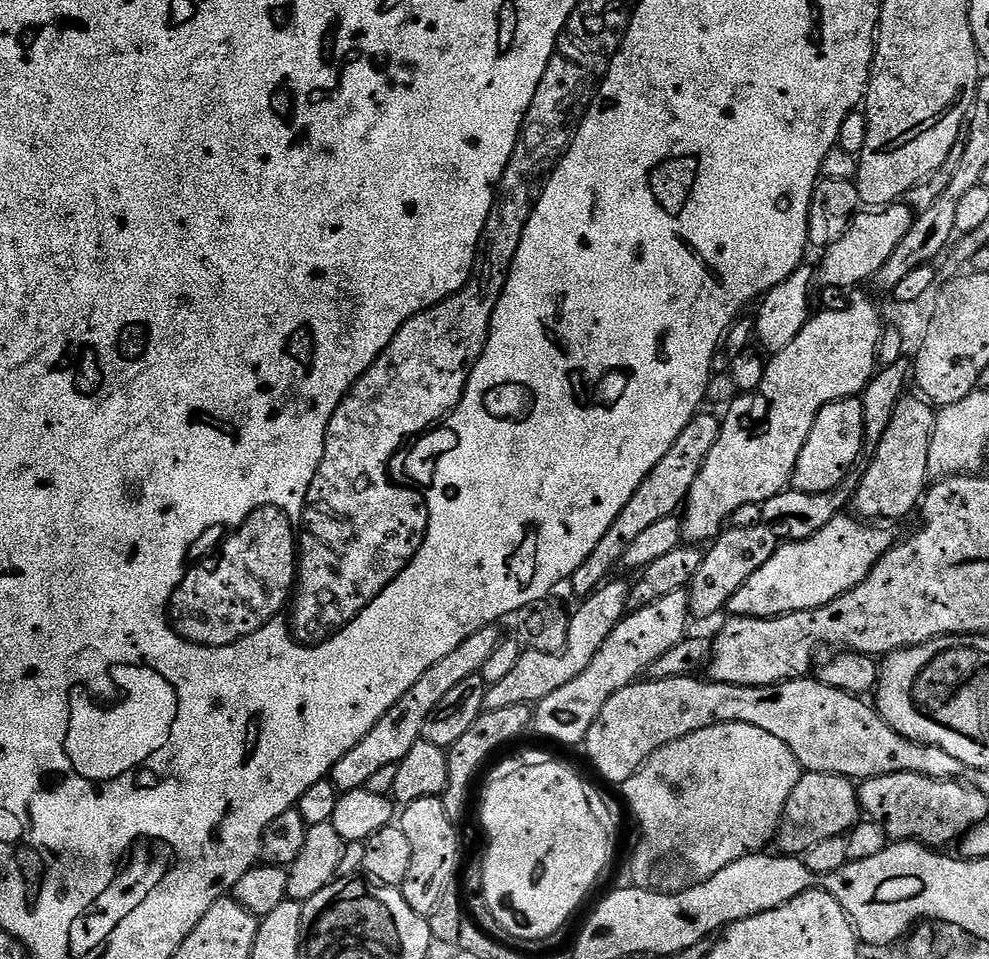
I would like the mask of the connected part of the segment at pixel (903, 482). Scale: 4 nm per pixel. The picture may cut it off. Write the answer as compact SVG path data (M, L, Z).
M911 394L901 399L890 418L890 424L871 456L868 469L854 497L854 512L868 522L892 522L917 511L930 484L928 459L932 431L936 425L933 405Z

